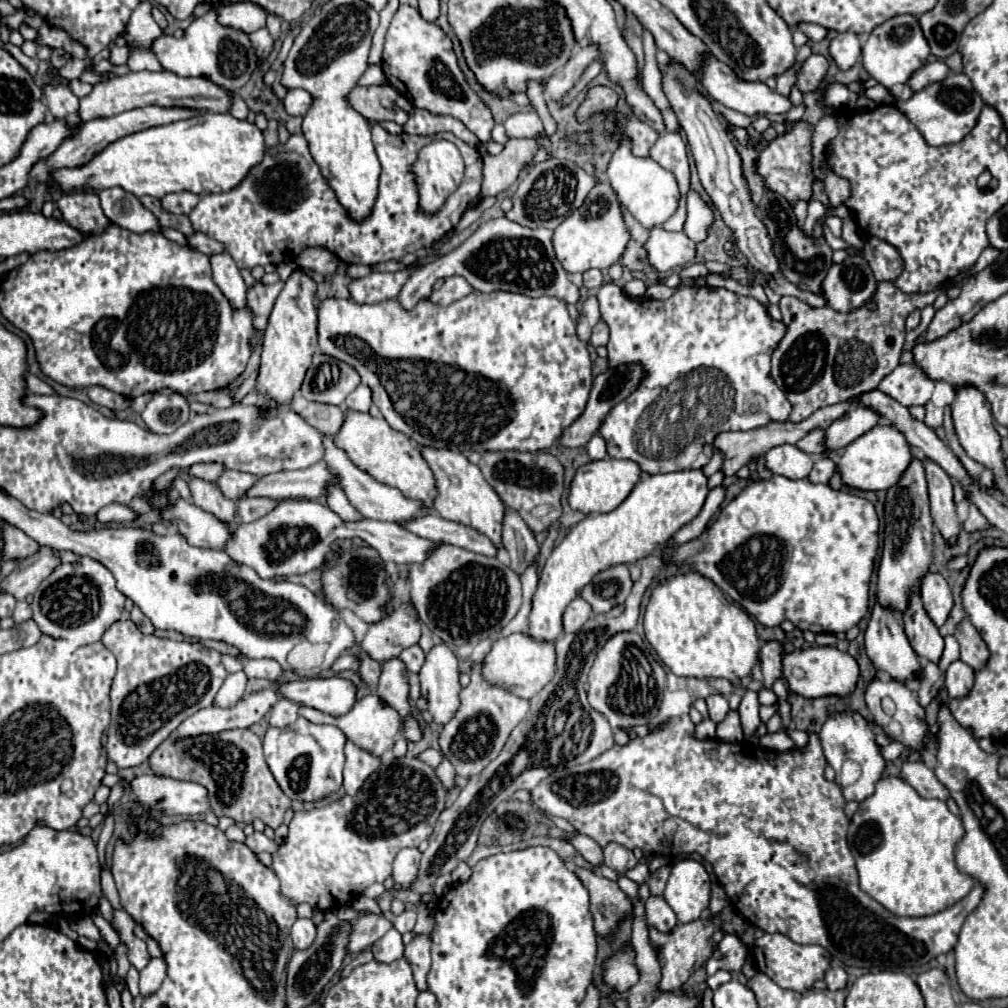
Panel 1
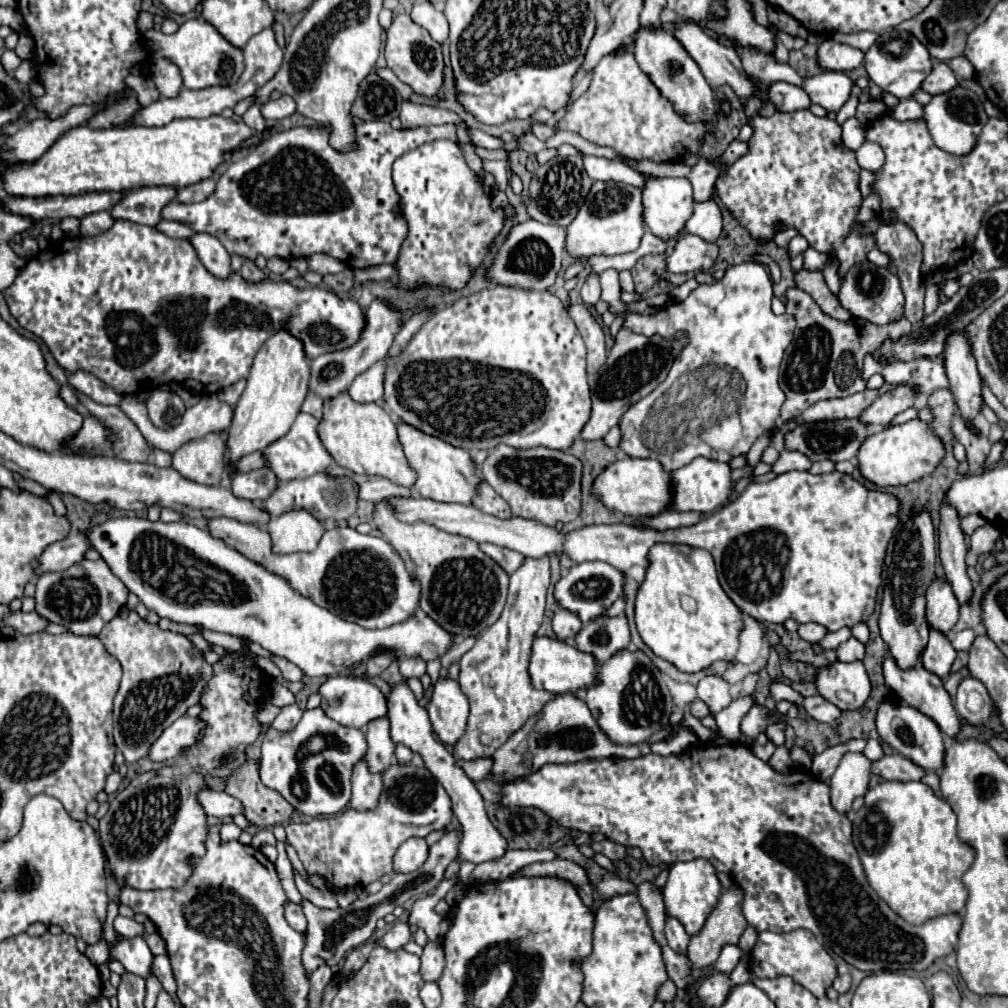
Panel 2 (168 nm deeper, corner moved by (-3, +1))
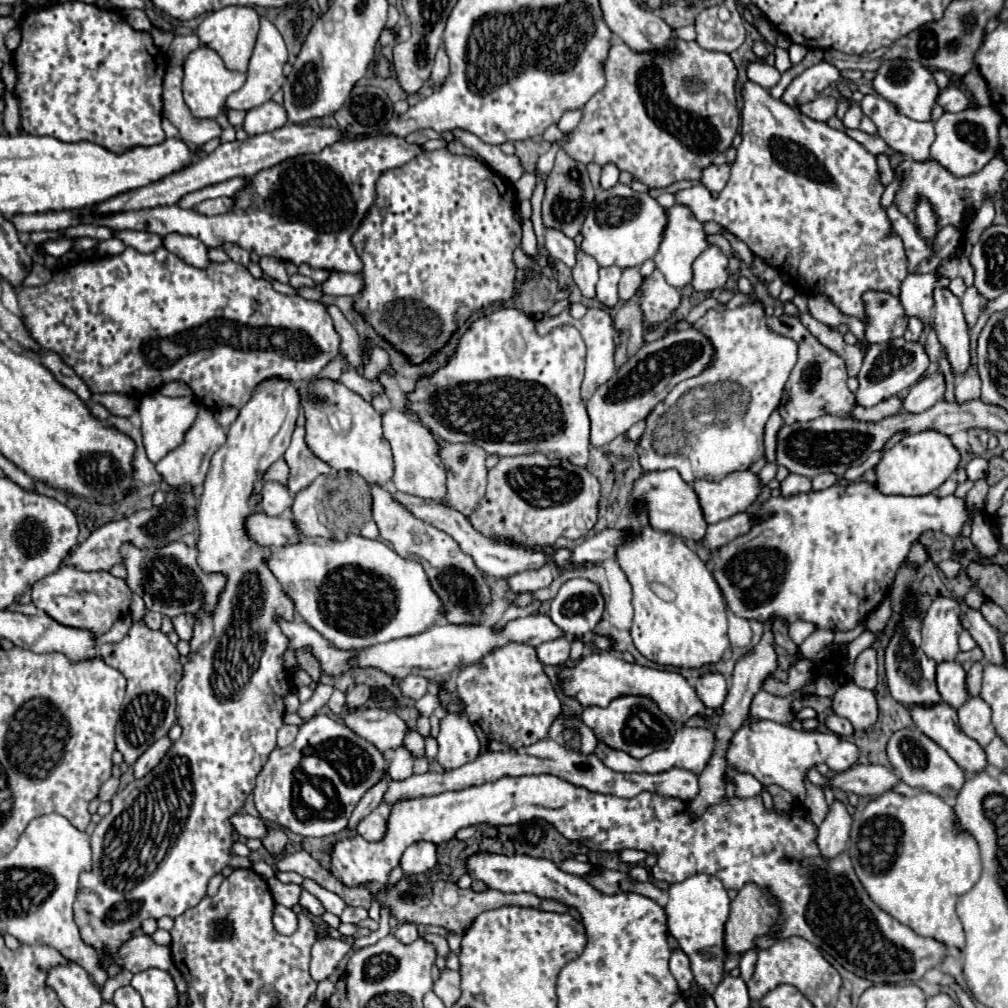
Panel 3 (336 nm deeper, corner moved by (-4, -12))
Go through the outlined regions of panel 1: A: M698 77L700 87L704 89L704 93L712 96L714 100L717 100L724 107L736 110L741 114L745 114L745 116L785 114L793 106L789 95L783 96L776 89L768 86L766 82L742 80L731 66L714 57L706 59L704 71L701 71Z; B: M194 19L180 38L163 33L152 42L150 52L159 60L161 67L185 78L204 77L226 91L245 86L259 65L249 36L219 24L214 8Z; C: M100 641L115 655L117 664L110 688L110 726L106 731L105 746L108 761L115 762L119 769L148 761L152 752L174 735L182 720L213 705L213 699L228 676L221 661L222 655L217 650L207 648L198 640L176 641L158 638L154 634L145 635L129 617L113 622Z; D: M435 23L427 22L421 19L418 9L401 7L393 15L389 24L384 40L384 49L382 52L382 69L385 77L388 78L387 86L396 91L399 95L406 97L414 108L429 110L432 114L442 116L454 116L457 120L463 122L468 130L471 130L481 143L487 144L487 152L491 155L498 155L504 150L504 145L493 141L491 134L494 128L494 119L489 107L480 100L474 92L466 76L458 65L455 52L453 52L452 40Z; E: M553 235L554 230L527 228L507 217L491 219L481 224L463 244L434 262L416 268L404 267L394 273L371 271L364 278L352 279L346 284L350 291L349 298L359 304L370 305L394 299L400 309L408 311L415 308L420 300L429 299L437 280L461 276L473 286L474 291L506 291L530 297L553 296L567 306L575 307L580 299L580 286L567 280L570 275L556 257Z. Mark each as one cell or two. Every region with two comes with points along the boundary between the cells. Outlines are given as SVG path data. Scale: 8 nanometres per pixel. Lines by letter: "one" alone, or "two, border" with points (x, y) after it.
A: one
B: one
C: one
D: one
E: two, border (413, 268), (402, 284), (394, 299)

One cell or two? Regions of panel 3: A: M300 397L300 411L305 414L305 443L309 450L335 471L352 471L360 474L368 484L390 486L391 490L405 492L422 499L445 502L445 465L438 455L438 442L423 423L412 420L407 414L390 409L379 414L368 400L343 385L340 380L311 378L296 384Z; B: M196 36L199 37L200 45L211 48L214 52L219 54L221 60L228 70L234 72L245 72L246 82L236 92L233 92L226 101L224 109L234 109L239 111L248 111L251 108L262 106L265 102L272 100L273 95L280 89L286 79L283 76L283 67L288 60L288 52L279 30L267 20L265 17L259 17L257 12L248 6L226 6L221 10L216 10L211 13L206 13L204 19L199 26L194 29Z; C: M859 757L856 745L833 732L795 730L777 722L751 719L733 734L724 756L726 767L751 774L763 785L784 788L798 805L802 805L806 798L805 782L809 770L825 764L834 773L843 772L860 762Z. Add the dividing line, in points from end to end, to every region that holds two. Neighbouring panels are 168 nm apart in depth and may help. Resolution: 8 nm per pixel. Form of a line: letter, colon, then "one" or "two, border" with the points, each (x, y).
A: two, border (382, 415), (382, 431), (392, 453), (392, 475), (388, 483), (389, 485)
B: two, border (260, 17), (255, 43), (248, 59), (246, 71)
C: one

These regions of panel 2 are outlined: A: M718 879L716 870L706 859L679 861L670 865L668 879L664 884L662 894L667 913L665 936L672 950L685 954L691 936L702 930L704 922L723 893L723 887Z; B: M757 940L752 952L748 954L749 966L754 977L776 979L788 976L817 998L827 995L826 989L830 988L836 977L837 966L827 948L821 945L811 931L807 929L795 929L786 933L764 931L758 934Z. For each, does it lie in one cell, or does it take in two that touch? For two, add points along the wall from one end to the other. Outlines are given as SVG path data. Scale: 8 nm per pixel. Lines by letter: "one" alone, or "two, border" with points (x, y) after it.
A: two, border (667, 916), (673, 916), (690, 936)
B: one

